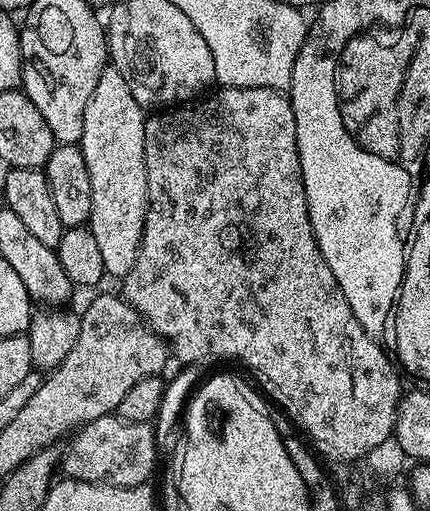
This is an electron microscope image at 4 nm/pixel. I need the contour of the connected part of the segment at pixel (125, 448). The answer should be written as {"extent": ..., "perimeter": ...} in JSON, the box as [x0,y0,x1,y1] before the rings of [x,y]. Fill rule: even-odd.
{"extent":[61,414,155,488],"perimeter":[[[118,414],[102,416],[84,424],[70,437],[71,445],[61,456],[61,472],[72,480],[84,480],[90,484],[112,484],[118,488],[137,488],[148,483],[147,479],[155,472],[155,429],[150,423],[138,424],[123,420]]]}

